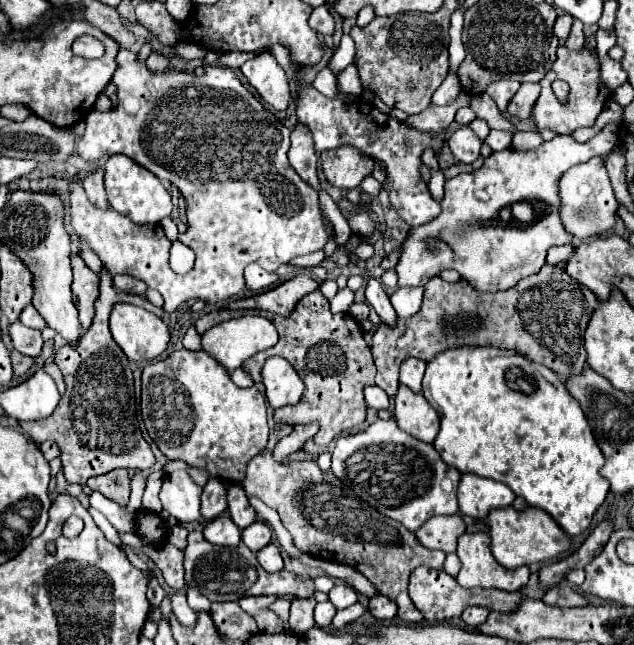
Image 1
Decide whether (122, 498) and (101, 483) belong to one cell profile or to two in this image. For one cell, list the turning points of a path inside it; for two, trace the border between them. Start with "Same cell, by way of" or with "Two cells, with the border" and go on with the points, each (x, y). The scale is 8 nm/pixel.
Same cell, by way of (111, 492)

